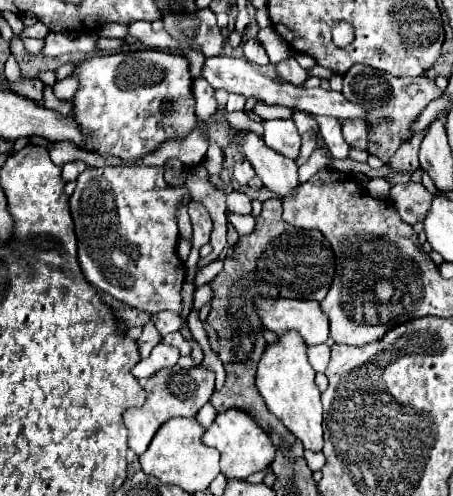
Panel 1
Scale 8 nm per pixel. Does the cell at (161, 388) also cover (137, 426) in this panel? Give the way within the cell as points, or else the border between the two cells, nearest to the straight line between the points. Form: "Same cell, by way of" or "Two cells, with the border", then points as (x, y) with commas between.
Same cell, by way of (147, 407)

